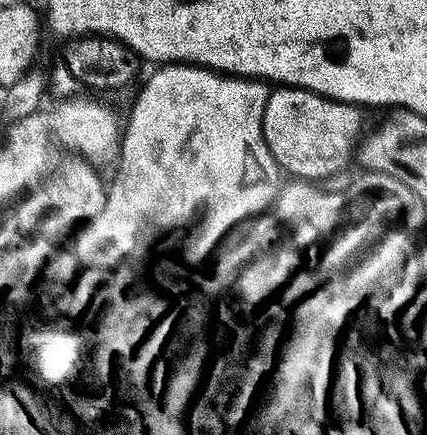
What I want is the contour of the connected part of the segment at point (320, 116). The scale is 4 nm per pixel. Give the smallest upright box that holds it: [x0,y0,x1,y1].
[262,85,365,181]

